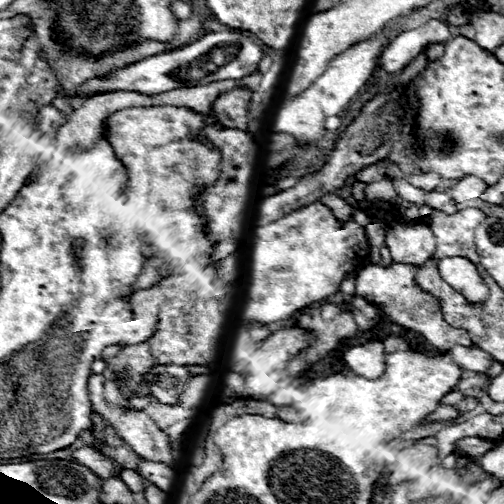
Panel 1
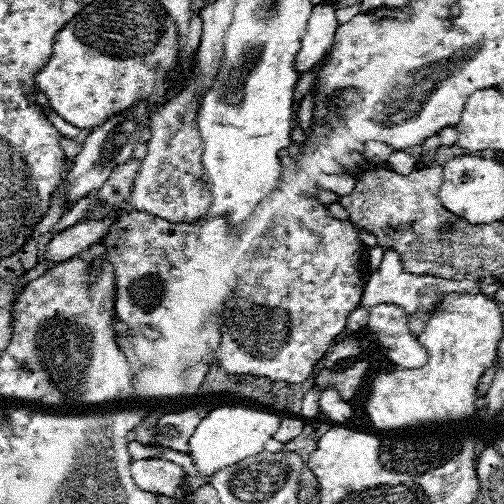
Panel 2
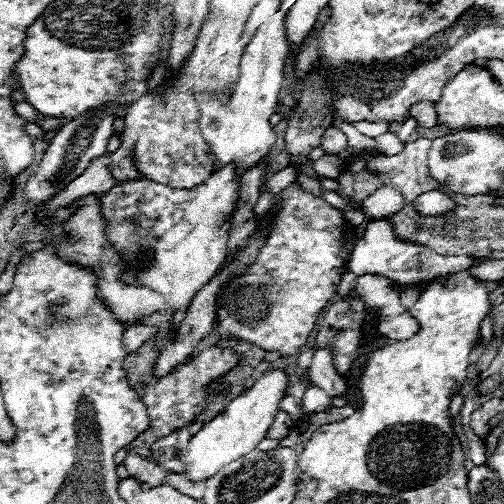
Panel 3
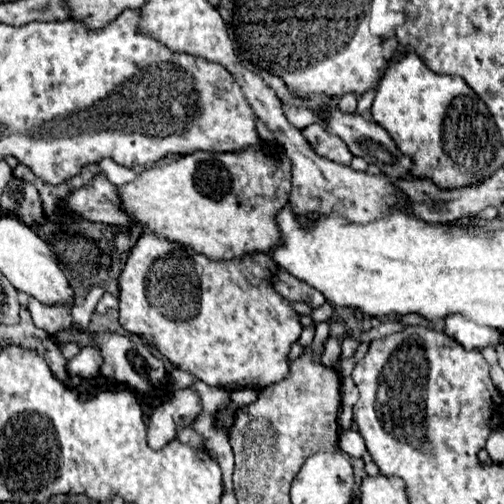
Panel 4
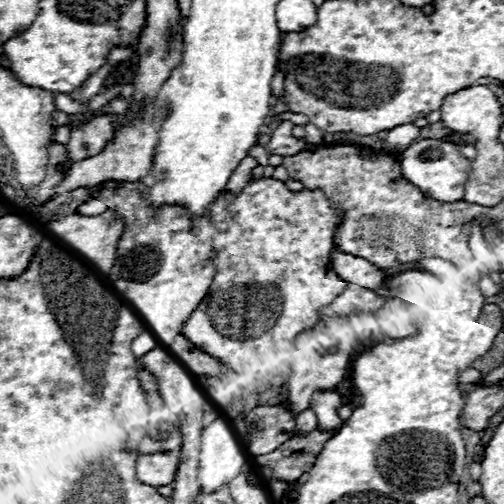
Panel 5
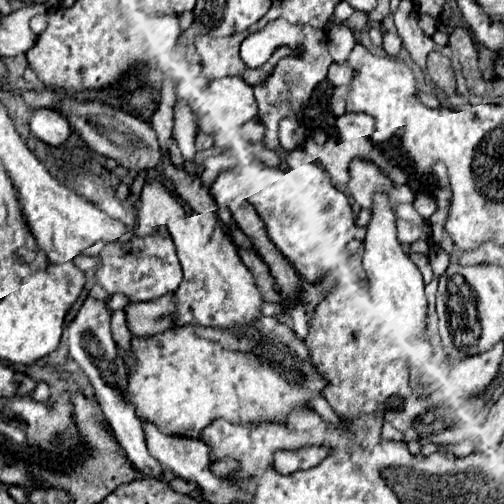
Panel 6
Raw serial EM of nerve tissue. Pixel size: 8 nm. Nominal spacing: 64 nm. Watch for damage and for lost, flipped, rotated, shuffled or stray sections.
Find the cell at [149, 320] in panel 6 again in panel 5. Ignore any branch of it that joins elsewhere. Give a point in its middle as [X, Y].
[88, 141]

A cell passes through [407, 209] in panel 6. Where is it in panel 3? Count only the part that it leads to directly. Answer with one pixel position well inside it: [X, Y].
[315, 400]

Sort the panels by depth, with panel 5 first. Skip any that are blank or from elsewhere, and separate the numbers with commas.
5, 4, 2, 3, 1, 6

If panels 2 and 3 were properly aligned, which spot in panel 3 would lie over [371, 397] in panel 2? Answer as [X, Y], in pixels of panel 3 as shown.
[359, 369]

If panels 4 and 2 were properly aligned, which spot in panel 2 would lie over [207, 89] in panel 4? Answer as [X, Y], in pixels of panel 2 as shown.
[55, 294]

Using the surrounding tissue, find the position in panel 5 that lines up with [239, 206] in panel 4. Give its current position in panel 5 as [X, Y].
[171, 237]

